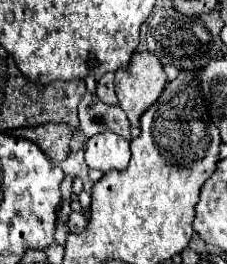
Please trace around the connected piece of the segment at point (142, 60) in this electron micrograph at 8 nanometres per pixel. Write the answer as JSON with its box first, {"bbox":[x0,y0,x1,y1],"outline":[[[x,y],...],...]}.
{"bbox":[114,51,166,125],"outline":[[[150,51],[134,53],[128,69],[118,69],[114,89],[120,107],[126,111],[130,125],[140,125],[140,115],[160,97],[166,87],[162,63]]]}

